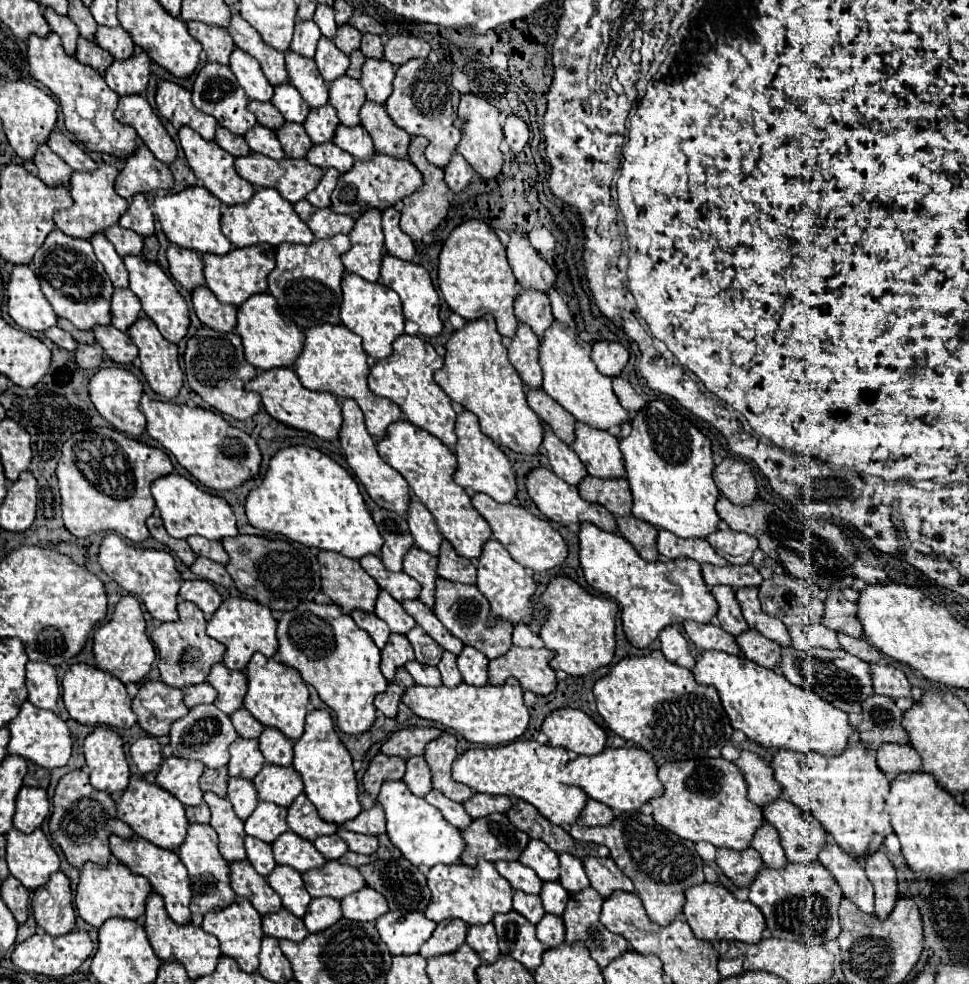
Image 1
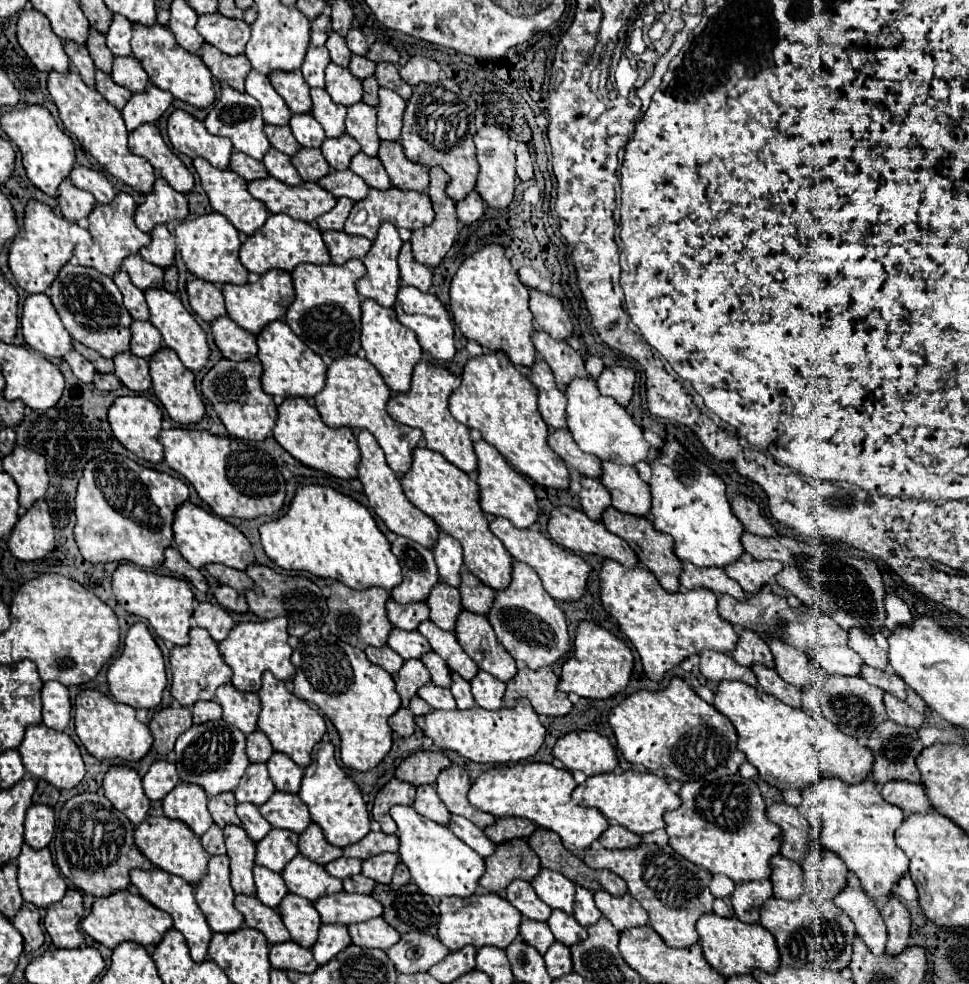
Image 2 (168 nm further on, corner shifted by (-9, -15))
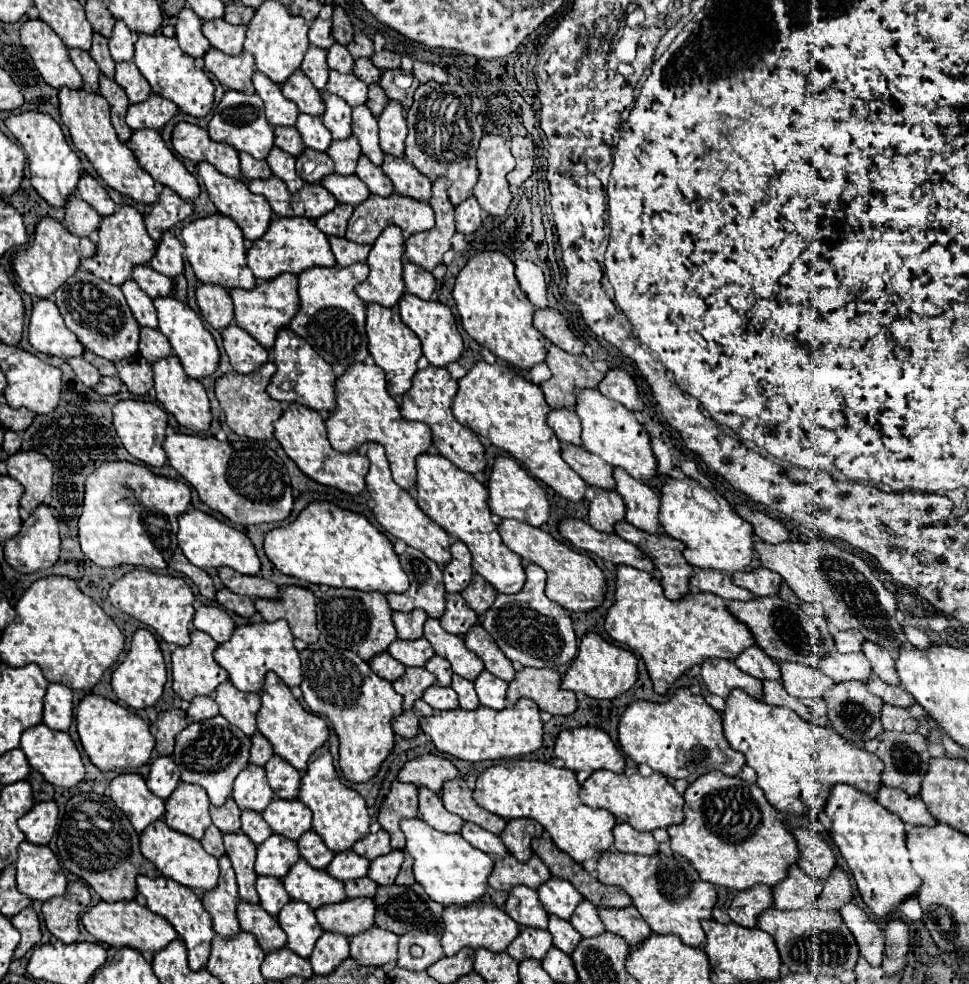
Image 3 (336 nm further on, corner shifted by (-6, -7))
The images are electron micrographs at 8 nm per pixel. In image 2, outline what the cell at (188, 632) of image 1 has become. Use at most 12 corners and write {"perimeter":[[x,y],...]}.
{"perimeter":[[203,628],[171,650],[171,696],[215,700],[231,668]]}

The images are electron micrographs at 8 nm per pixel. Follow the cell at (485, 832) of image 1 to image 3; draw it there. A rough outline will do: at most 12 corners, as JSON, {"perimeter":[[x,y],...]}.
{"perimeter":[[510,854],[494,862],[488,884],[536,890],[548,868],[536,854],[520,862]]}

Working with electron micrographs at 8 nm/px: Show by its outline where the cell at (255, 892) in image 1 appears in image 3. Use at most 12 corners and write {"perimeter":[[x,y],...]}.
{"perimeter":[[238,904],[242,930],[266,954],[286,944],[278,920],[260,904]]}

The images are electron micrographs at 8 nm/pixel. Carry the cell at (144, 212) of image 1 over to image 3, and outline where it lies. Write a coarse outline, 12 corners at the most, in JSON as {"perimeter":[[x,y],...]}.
{"perimeter":[[162,234],[150,266],[168,278],[182,274],[180,242]]}

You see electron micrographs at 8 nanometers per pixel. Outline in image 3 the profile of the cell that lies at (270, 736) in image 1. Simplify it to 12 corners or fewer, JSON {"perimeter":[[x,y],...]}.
{"perimeter":[[274,754],[266,762],[276,798],[298,796],[300,772]]}

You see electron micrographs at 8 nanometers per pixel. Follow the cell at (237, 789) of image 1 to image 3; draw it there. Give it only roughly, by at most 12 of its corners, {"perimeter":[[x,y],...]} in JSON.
{"perimeter":[[242,812],[242,832],[254,844],[262,844],[272,834],[262,814]]}

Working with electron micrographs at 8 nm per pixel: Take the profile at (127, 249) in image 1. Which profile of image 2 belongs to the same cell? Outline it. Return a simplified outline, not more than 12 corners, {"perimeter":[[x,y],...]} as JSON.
{"perimeter":[[139,254],[123,262],[139,290],[163,288],[163,272]]}

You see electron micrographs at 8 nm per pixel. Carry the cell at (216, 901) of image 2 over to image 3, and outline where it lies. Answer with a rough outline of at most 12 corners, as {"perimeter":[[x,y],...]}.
{"perimeter":[[226,854],[218,858],[218,884],[202,894],[214,932],[234,936],[236,876]]}

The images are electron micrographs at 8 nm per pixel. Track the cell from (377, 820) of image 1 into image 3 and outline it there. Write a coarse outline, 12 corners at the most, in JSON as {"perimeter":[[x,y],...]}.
{"perimeter":[[386,830],[368,834],[352,850],[368,860],[388,854]]}

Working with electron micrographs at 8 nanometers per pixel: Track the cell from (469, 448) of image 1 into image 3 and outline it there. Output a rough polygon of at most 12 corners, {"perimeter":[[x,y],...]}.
{"perimeter":[[496,456],[488,506],[530,526],[548,520],[538,482],[508,456]]}

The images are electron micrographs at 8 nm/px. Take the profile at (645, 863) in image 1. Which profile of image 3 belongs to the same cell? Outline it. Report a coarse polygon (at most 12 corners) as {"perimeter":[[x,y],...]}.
{"perimeter":[[600,852],[654,934],[704,942],[714,884],[682,856]]}

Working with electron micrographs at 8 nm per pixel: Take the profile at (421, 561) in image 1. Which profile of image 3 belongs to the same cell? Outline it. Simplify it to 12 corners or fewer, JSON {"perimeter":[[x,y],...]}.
{"perimeter":[[458,592],[446,594],[440,624],[462,636],[478,616]]}

